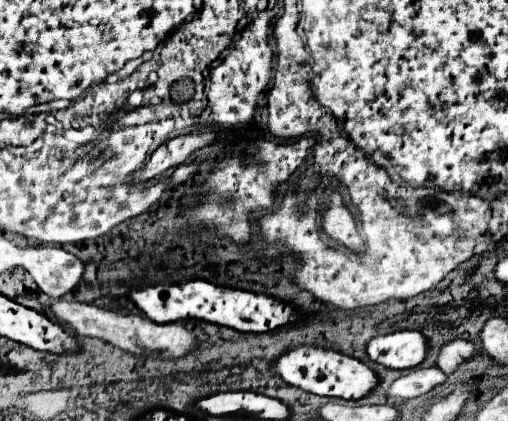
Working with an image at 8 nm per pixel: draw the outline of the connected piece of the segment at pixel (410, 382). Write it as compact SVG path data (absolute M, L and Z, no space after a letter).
M432 366L432 368L414 368L414 370L406 370L400 378L396 378L392 382L392 386L388 388L386 396L392 396L392 398L404 398L404 400L410 400L410 398L418 398L418 396L424 396L428 394L434 386L442 384L446 380L446 374Z

